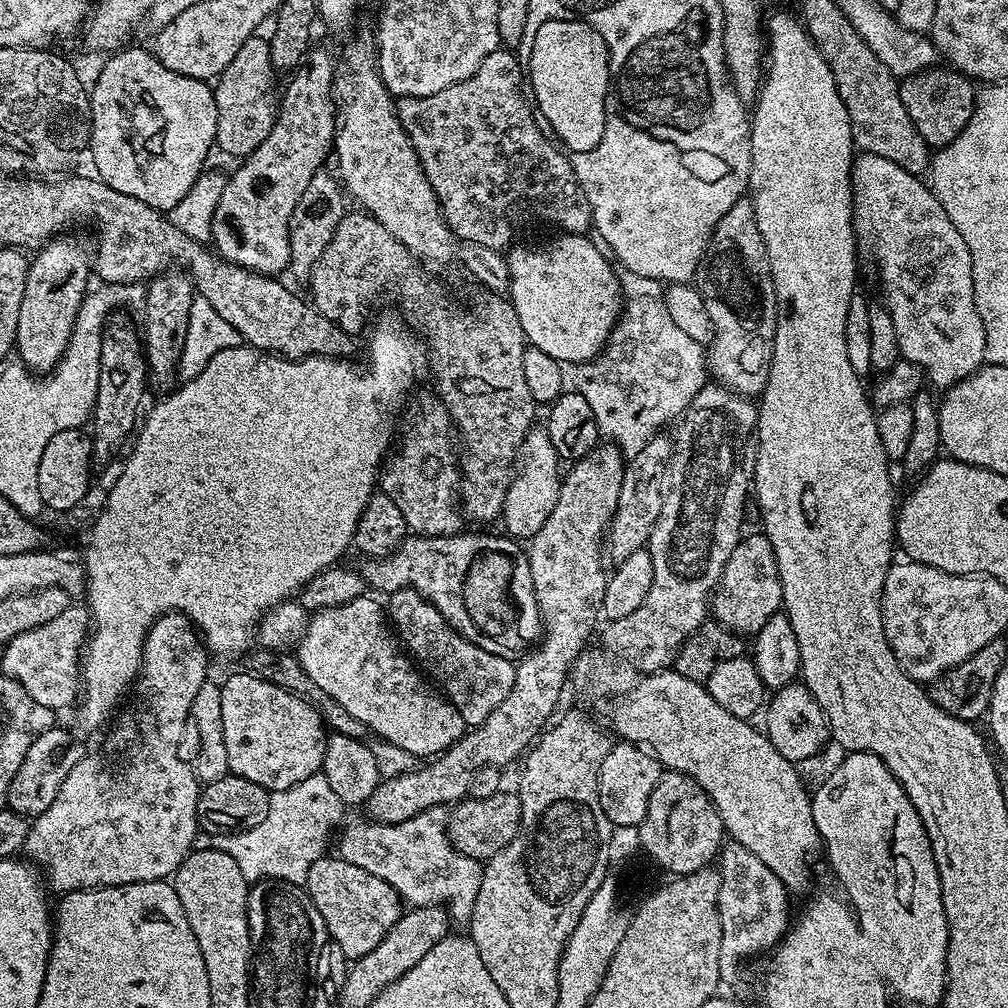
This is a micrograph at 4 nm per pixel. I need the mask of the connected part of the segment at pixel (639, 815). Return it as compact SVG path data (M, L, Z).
M627 742L613 743L606 758L602 758L602 770L598 774L598 798L613 826L635 829L644 821L650 794L660 781L661 771L660 761L647 748Z

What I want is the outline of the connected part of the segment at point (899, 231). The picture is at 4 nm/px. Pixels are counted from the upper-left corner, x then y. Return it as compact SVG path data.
M861 151L852 161L852 227L856 229L857 249L880 267L882 300L894 318L901 357L922 368L933 389L947 390L977 372L986 360L986 330L974 302L970 250L931 187L896 160Z

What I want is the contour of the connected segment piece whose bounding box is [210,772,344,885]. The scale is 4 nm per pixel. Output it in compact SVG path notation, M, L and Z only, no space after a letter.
M322 772L304 778L294 786L286 790L278 790L270 795L270 810L266 813L266 819L258 822L254 830L245 832L232 832L221 836L211 837L210 847L214 850L222 850L238 862L238 870L242 870L242 878L249 882L258 880L285 880L291 884L303 885L309 876L310 866L327 851L328 836L337 826L344 811L344 805L334 791L330 790L330 784Z

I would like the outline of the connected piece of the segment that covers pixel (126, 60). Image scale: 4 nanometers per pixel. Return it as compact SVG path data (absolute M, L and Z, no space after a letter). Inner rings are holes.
M123 47L115 54L109 55L104 64L104 69L96 76L96 85L91 85L90 99L92 101L92 139L90 141L90 157L92 164L96 167L95 175L104 183L109 184L114 190L126 194L130 198L138 198L138 202L146 202L146 206L154 206L168 214L178 206L182 198L186 197L194 182L199 178L208 163L208 151L213 151L216 143L216 123L218 122L218 106L216 105L216 94L213 85L206 80L190 78L186 74L178 74L174 70L166 70L160 59L151 51L144 48Z

